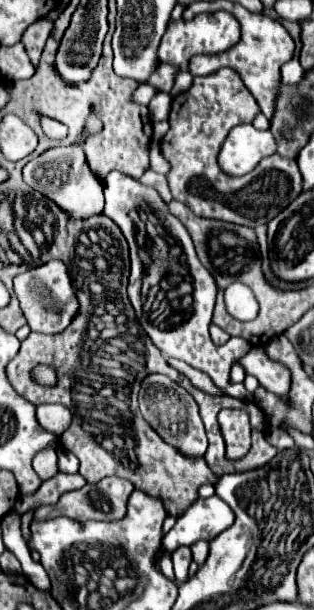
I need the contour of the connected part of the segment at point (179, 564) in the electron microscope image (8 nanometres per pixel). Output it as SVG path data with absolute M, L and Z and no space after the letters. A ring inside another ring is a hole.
M178 547L178 549L172 553L172 563L175 579L180 583L187 581L188 567L190 567L190 563L192 563L190 547Z

